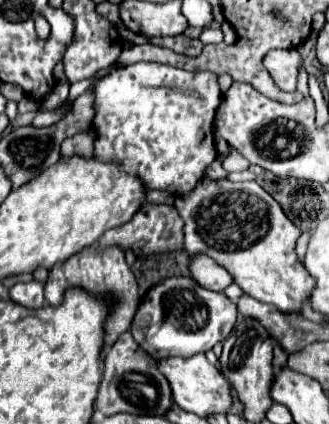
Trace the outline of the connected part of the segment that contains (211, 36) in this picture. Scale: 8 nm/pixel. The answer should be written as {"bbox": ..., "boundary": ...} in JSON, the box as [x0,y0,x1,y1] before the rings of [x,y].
{"bbox":[199,28,224,45],"boundary":[[[204,28],[199,39],[204,45],[216,44],[223,41],[224,35],[220,28]]]}

